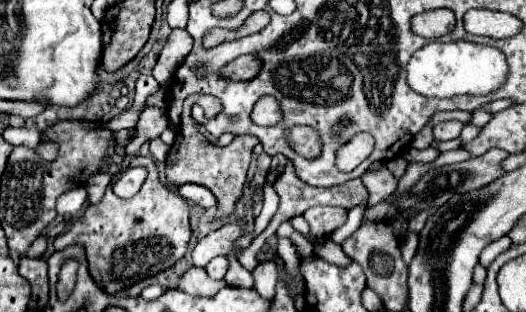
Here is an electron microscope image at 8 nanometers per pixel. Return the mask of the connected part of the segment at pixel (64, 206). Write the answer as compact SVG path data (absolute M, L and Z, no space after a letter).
M85 186L69 190L69 192L65 192L65 194L61 194L57 198L57 212L61 216L67 216L67 214L69 216L77 216L79 210L81 210L81 206L83 206L83 202L85 202L85 198L87 198Z

